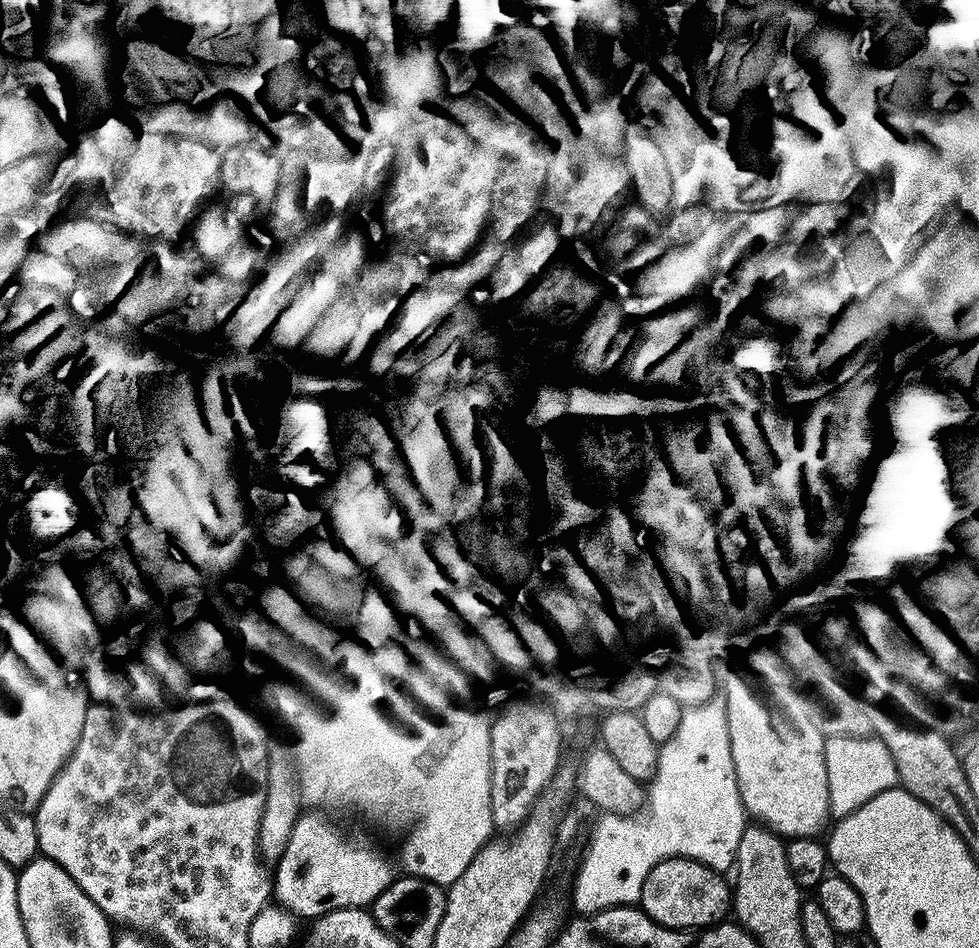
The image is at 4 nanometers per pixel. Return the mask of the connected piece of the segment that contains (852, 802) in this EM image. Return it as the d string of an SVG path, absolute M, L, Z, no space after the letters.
M856 730L842 736L819 737L818 743L829 813L845 812L858 806L862 798L885 787L892 780L892 771L872 735L863 736L860 730Z

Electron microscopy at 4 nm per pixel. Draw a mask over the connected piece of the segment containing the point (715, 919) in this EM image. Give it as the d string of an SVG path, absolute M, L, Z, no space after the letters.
M675 856L669 860L658 862L658 864L654 866L652 870L650 870L650 874L646 874L646 880L642 882L642 894L640 895L640 903L638 907L640 911L646 913L651 920L658 922L667 928L679 928L681 930L703 930L706 928L711 928L713 924L721 923L721 921L727 917L724 915L729 915L732 906L732 890L729 881L726 882L724 879L725 877L721 875L721 873L715 872L713 868L708 868L702 862L698 862L697 860L688 860L684 856Z

